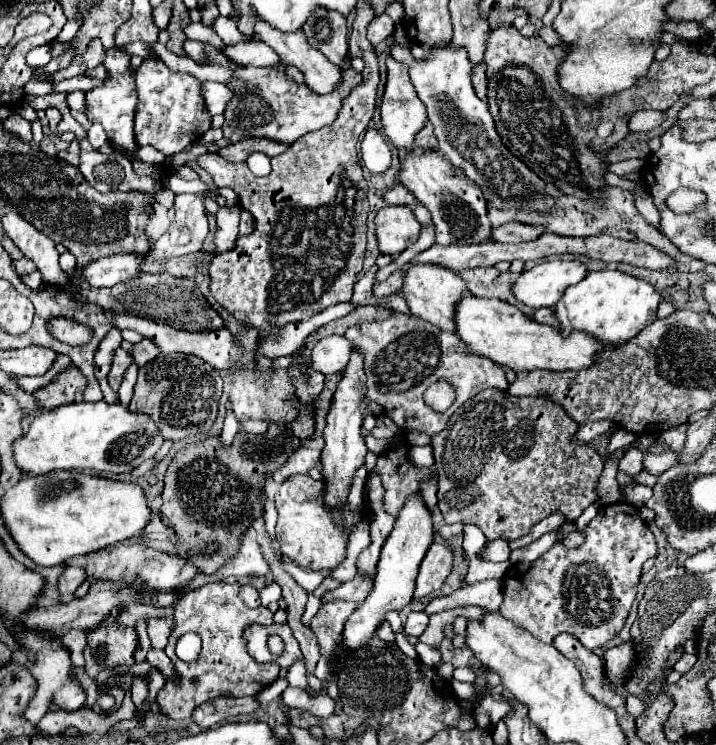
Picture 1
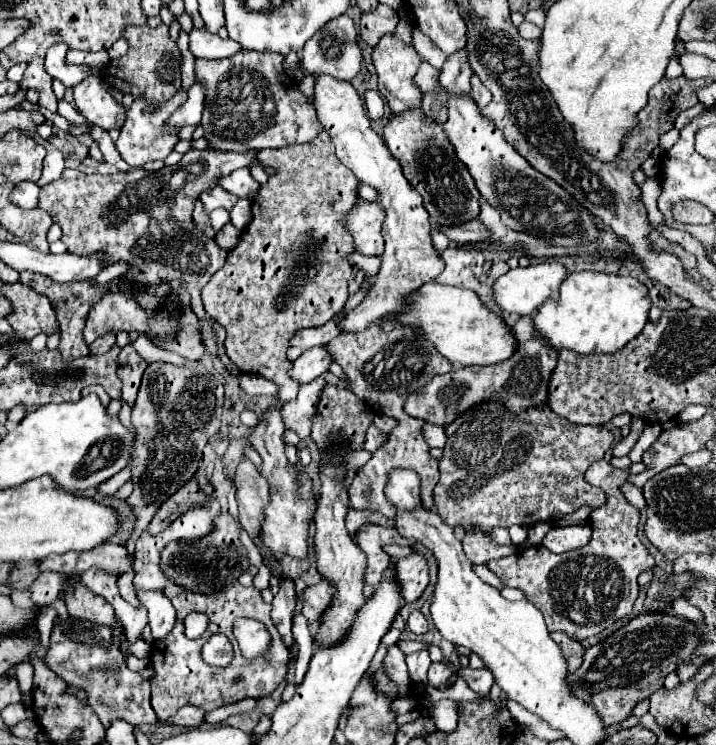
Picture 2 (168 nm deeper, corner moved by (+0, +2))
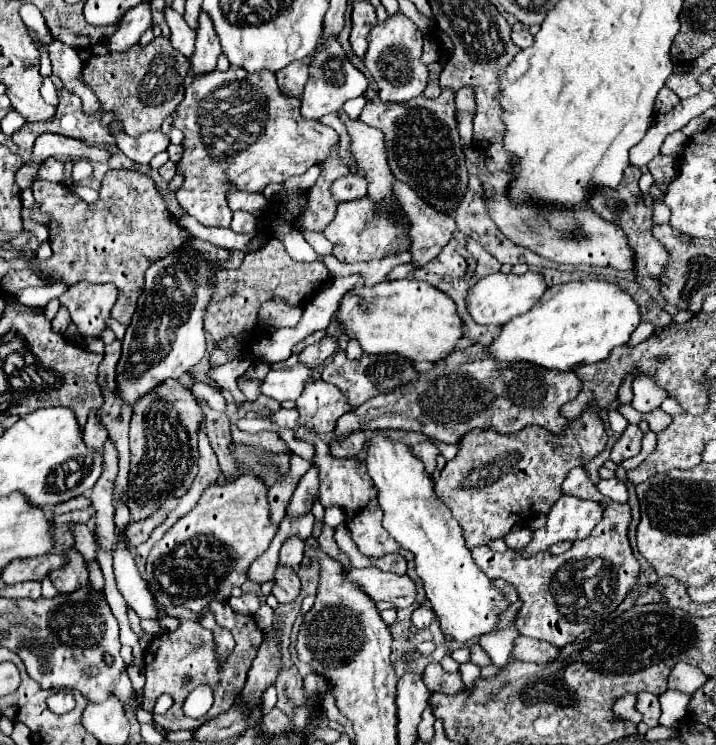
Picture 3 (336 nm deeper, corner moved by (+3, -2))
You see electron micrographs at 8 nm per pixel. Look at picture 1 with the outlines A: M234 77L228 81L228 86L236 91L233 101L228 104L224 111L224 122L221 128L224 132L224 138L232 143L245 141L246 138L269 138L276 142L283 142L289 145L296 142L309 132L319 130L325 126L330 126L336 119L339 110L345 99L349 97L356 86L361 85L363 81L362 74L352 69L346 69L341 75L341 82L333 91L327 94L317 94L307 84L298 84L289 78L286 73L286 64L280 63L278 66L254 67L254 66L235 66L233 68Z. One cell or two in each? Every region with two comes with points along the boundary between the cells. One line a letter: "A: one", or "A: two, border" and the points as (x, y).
A: one

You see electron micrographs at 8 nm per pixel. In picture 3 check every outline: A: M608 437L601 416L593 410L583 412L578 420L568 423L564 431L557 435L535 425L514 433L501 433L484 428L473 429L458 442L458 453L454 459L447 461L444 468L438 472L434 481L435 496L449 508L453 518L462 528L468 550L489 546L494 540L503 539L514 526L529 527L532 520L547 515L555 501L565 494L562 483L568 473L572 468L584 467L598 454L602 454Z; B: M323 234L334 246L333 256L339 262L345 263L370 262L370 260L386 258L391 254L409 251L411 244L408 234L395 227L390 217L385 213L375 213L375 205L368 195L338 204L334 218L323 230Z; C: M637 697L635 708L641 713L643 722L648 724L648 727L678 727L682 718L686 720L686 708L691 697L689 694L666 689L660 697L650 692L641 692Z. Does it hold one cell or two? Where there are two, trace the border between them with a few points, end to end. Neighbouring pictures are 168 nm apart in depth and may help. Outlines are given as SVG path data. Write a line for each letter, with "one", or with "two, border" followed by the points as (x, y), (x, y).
A: one
B: one
C: two, border (659, 697), (658, 701), (661, 710), (658, 718), (659, 724)

